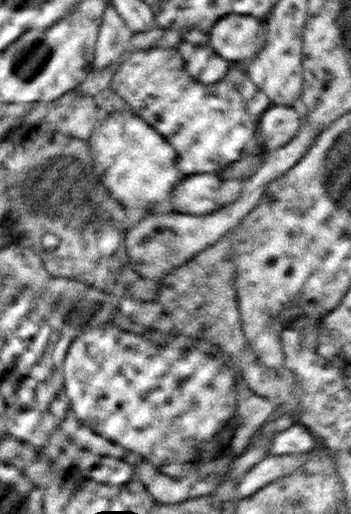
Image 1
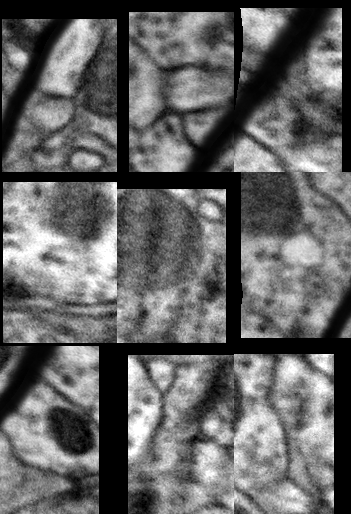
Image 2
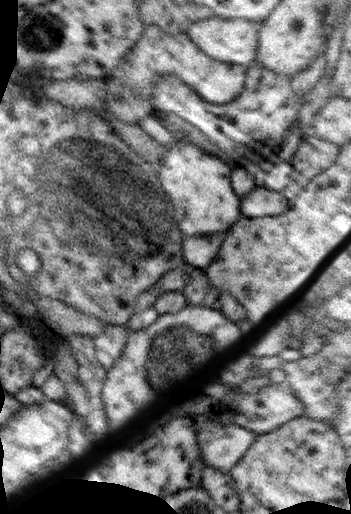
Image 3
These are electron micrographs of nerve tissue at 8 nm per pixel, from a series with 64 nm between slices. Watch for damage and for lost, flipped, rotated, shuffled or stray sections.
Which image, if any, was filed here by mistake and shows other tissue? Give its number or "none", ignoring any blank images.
none

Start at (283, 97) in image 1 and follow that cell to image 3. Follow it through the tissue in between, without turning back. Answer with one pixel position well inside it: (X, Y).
(299, 29)

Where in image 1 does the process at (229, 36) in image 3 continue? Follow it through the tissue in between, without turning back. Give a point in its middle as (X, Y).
(237, 38)

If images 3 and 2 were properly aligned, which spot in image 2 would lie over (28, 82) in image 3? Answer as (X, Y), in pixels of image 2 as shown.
(87, 480)

